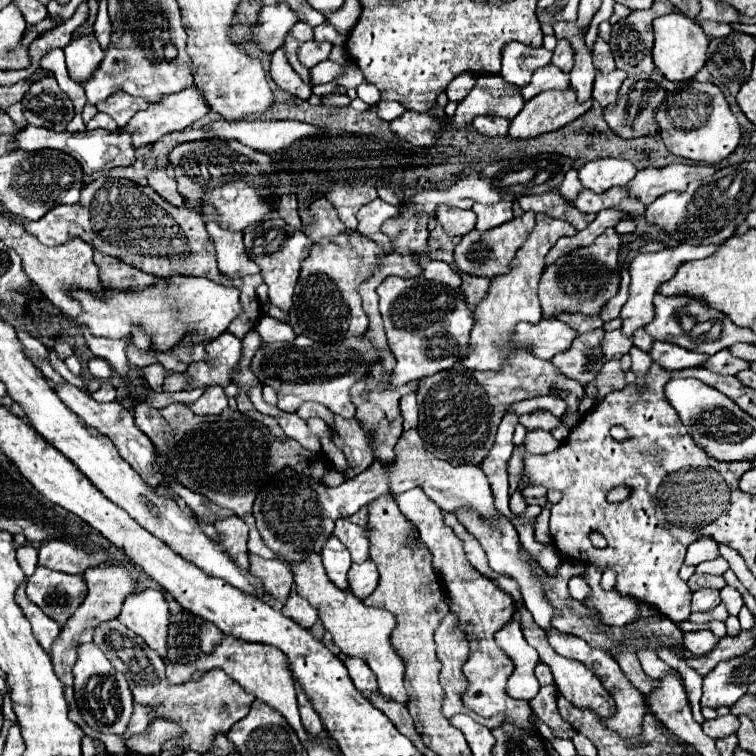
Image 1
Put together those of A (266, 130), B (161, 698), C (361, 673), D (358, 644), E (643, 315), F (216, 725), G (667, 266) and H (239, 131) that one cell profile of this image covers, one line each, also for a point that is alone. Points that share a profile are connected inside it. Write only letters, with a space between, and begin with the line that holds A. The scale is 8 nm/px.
A H
B F
C
D
E G

